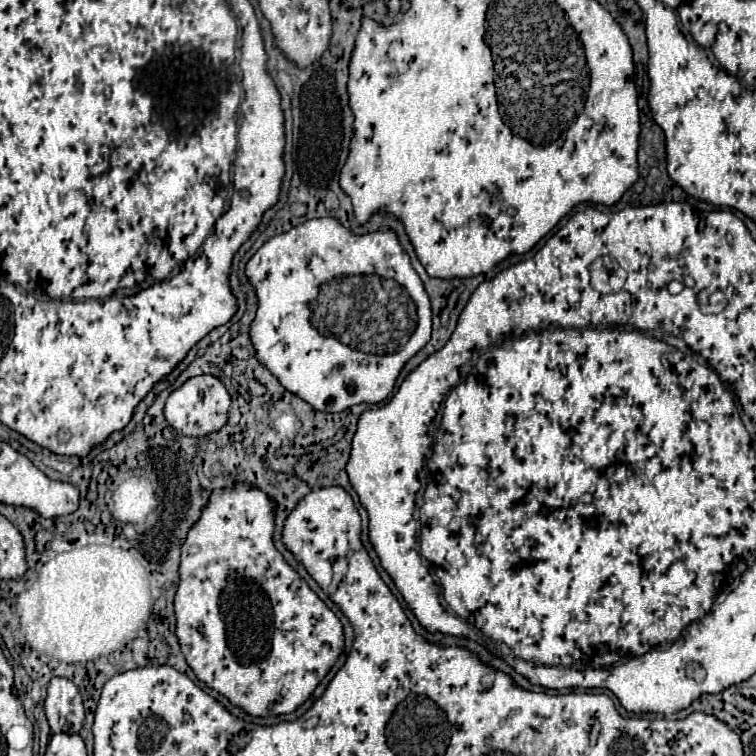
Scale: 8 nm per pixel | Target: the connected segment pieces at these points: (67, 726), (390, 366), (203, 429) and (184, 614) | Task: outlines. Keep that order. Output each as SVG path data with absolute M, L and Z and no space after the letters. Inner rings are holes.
M68 678L50 680L44 710L54 734L80 734L86 712L78 688Z
M334 218L308 220L294 226L290 232L268 240L246 264L246 274L258 294L258 312L250 332L256 358L280 380L288 392L300 396L320 412L342 412L360 402L376 404L386 400L402 366L430 340L430 300L420 276L410 266L410 258L402 250L394 232L352 236ZM344 274L392 277L404 286L406 292L410 292L410 296L414 296L412 302L416 308L412 312L402 312L404 318L396 322L396 334L392 334L396 338L390 350L382 354L366 354L338 344L338 340L322 340L318 332L310 332L310 324L306 324L306 300L314 296L314 288L318 288L322 280Z
M204 374L204 376L190 378L188 382L184 382L184 386L180 386L178 390L174 390L168 396L164 416L176 432L180 432L184 436L192 436L192 438L202 438L212 432L218 432L222 426L226 426L228 410L230 410L228 390L216 376Z
M248 484L212 492L200 520L182 546L180 586L174 598L176 636L196 678L226 696L250 716L290 714L304 704L344 651L343 626L336 614L288 566L272 542L274 502Z

